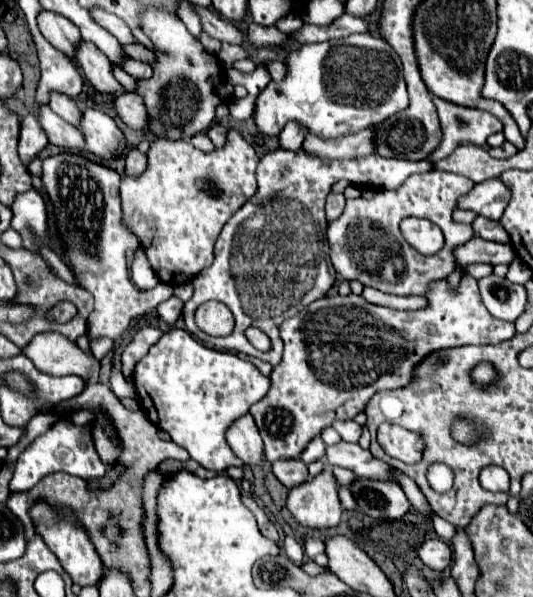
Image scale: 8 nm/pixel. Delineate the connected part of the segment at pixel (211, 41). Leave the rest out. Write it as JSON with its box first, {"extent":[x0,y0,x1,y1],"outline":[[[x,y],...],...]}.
{"extent":[200,31,221,55],"outline":[[[204,31],[200,33],[200,42],[205,50],[212,55],[217,55],[221,49],[221,42],[214,38],[210,38]]]}

